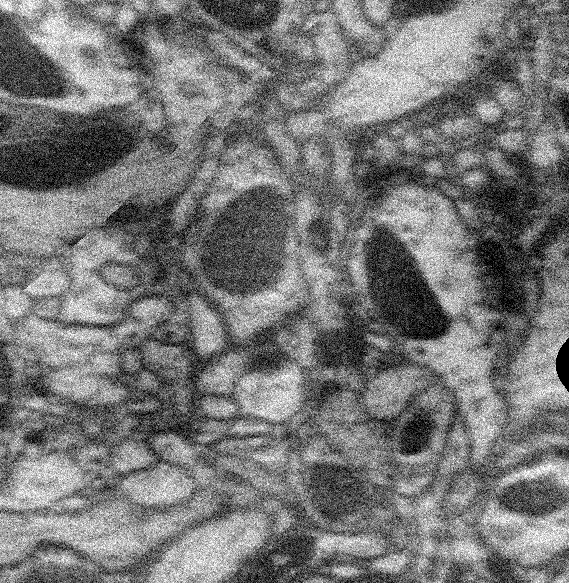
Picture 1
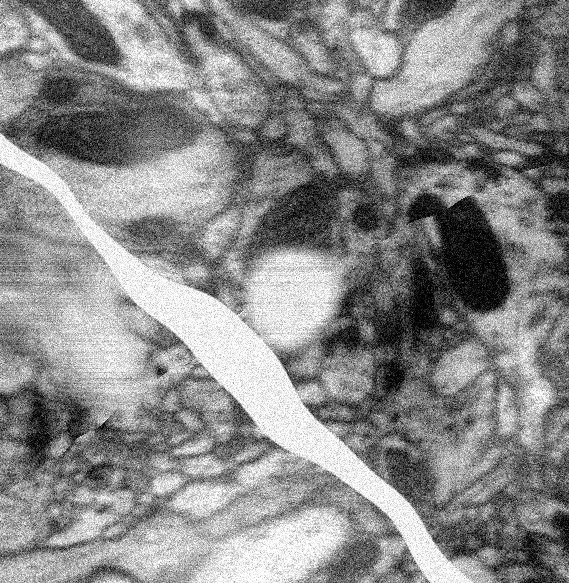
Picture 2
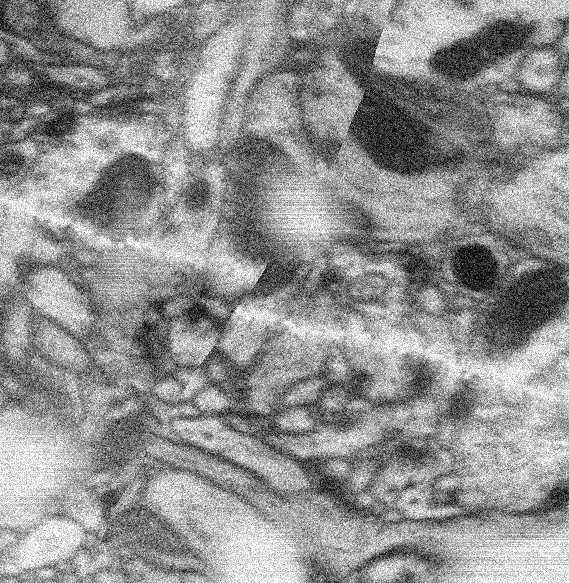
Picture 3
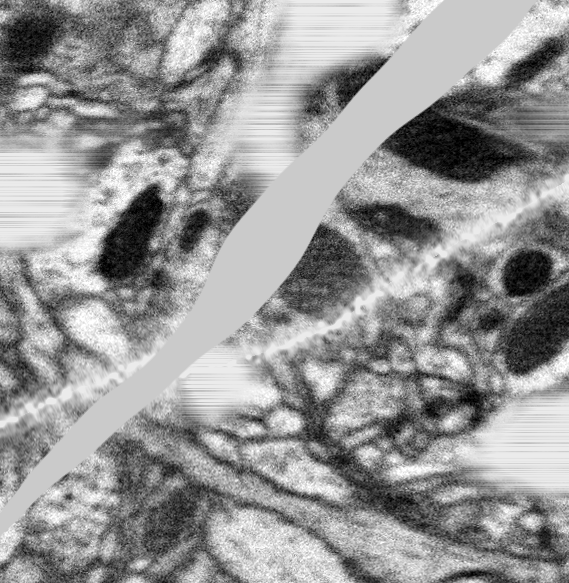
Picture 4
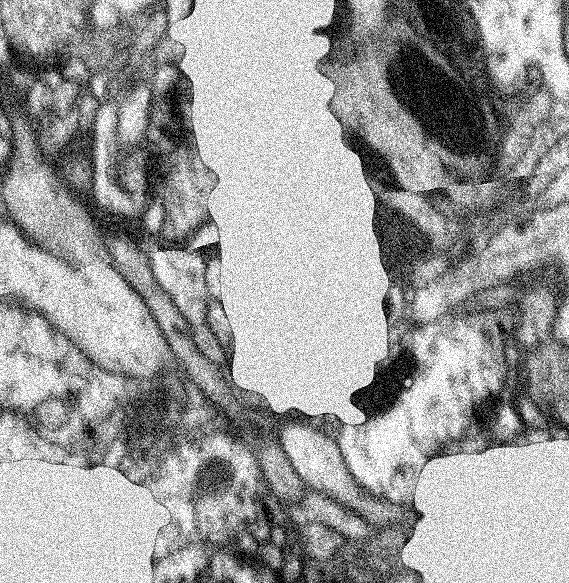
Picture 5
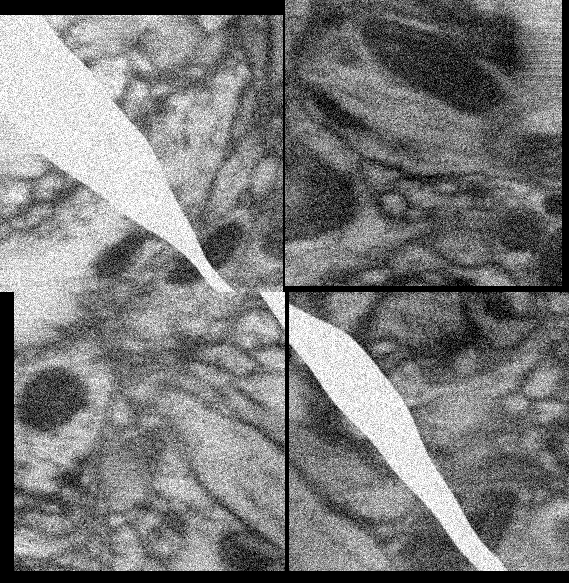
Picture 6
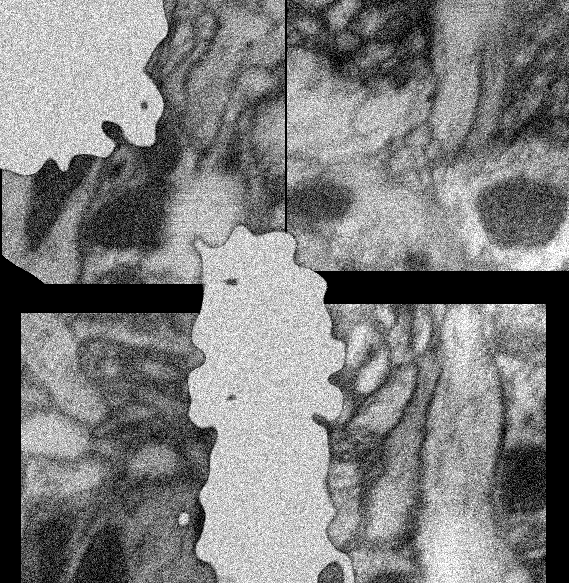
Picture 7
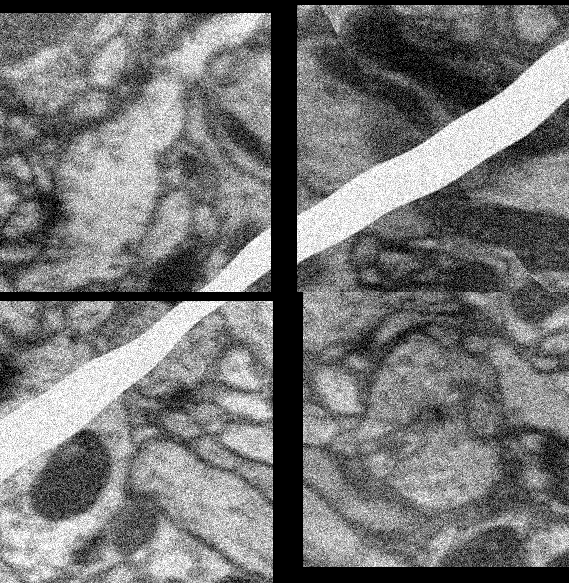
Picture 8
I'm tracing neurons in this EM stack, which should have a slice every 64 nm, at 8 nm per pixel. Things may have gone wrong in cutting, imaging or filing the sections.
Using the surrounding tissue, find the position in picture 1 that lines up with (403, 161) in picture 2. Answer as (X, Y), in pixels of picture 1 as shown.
(365, 178)

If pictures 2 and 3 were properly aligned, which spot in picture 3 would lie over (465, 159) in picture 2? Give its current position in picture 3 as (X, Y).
(78, 115)

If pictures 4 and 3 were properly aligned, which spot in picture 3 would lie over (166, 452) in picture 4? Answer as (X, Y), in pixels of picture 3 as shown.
(117, 388)

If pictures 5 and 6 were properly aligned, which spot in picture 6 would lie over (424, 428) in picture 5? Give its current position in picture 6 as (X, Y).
(67, 227)

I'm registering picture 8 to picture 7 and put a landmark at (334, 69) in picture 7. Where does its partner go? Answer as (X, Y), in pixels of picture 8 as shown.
(57, 197)

